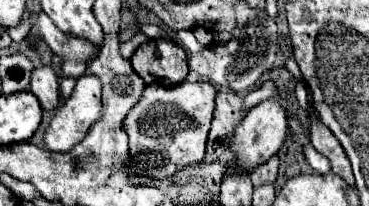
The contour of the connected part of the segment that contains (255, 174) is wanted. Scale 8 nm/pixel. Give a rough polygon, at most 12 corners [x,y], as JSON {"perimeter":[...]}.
{"perimeter":[[279,156],[251,170],[255,186],[261,182],[275,182],[279,170]]}

